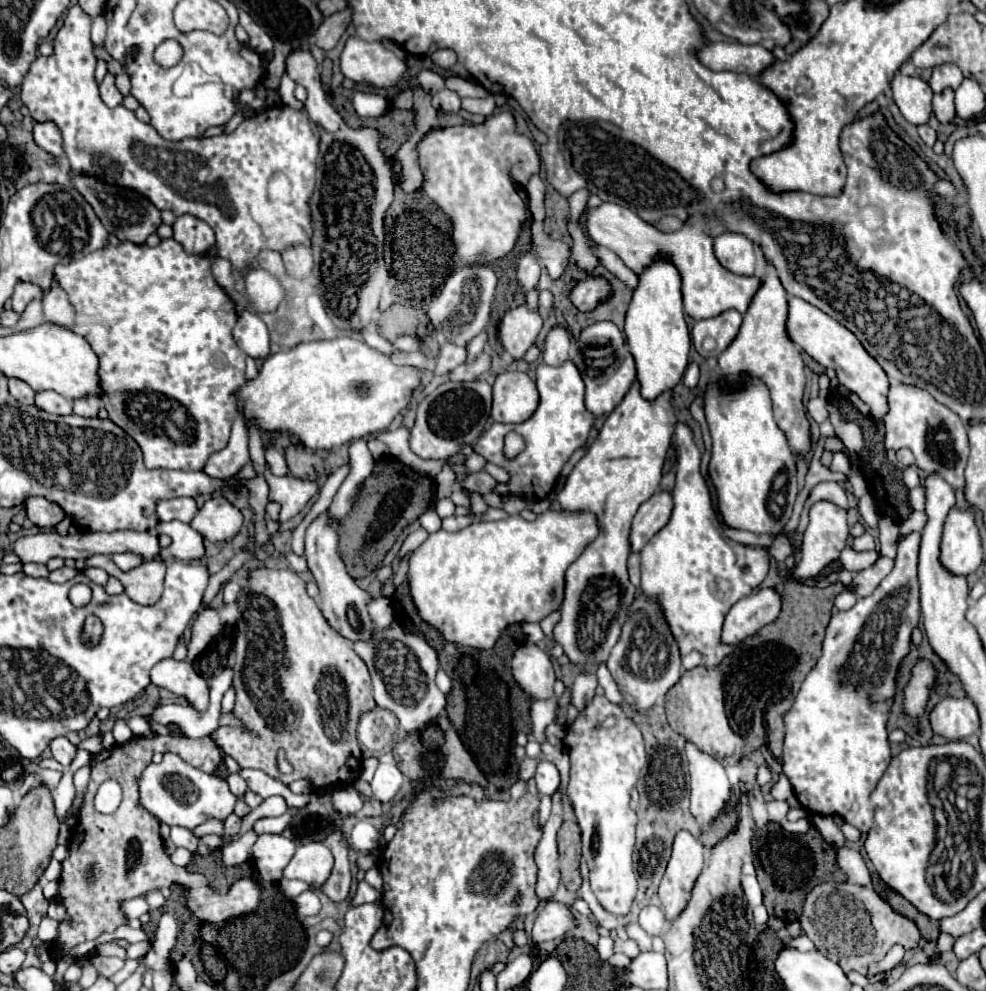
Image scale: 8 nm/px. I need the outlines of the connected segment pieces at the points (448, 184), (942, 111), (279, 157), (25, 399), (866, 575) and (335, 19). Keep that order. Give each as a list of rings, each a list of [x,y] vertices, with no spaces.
[[[501,111],[489,117],[481,125],[461,125],[435,129],[423,137],[419,143],[419,159],[425,175],[423,191],[443,207],[443,211],[453,221],[453,243],[457,257],[463,263],[493,263],[507,255],[517,237],[521,223],[525,221],[525,205],[517,195],[513,183],[527,183],[531,175],[539,173],[539,155],[529,137],[515,133],[515,121],[511,113]]]
[[[945,89],[933,97],[933,113],[941,123],[951,123],[955,119],[955,103],[953,89]]]
[[[79,5],[69,7],[63,25],[53,39],[53,53],[49,57],[37,57],[21,85],[21,101],[27,105],[29,115],[37,123],[53,121],[59,127],[63,135],[63,151],[73,173],[85,173],[89,177],[103,179],[109,185],[133,189],[147,197],[159,211],[171,209],[176,217],[189,214],[209,223],[217,235],[215,247],[219,255],[231,261],[235,269],[249,267],[261,249],[281,253],[295,243],[311,243],[313,227],[309,197],[315,187],[319,137],[311,129],[305,109],[281,105],[243,119],[241,125],[229,135],[165,141],[151,125],[139,121],[135,113],[123,105],[117,105],[115,109],[103,105],[99,85],[95,81],[97,59],[89,29],[91,17]]]
[[[9,379],[9,393],[23,405],[31,405],[35,399],[35,391],[25,381],[19,379]]]
[[[881,555],[871,567],[859,571],[859,573],[855,575],[853,583],[851,583],[851,589],[855,591],[855,595],[859,595],[859,597],[871,595],[871,593],[877,589],[877,585],[891,573],[893,565],[895,565],[893,559]]]
[[[347,7],[345,11],[339,11],[327,19],[323,19],[323,23],[319,25],[319,29],[315,31],[315,45],[319,49],[333,49],[339,41],[339,37],[343,35],[347,23],[351,21],[351,9]]]

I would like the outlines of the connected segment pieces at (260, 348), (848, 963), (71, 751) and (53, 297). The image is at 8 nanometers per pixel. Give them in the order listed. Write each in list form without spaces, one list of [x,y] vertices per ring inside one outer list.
[[[241,311],[233,329],[233,337],[243,353],[253,359],[265,359],[269,355],[269,331],[255,311]]]
[[[821,883],[807,893],[803,913],[799,917],[809,939],[831,961],[839,963],[843,971],[867,973],[869,963],[881,961],[893,945],[903,945],[905,951],[917,947],[921,935],[915,923],[895,913],[873,889],[849,883]]]
[[[55,737],[55,741],[51,741],[51,753],[53,753],[53,759],[57,759],[61,765],[69,765],[75,757],[75,747],[69,743],[67,737]]]
[[[51,287],[49,293],[43,297],[43,311],[45,311],[45,321],[63,325],[63,327],[73,327],[75,323],[75,311],[67,299],[67,293],[61,287]]]

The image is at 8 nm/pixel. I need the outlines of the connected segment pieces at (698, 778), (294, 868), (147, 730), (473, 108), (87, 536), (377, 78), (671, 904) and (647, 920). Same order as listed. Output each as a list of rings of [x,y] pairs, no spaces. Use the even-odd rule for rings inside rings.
[[[687,741],[685,753],[691,775],[691,813],[697,819],[699,827],[705,831],[729,799],[731,783],[725,775],[723,765],[709,753],[703,753],[697,745]]]
[[[299,841],[297,853],[285,869],[287,879],[301,879],[321,887],[333,869],[333,855],[321,841]]]
[[[129,717],[129,719],[125,719],[125,723],[133,731],[133,735],[137,735],[137,737],[147,737],[153,733],[153,729],[149,727],[149,723],[143,717]]]
[[[489,95],[487,99],[463,99],[463,109],[469,113],[481,113],[485,117],[489,117],[495,111],[495,99],[493,95]]]
[[[55,531],[51,533],[37,533],[37,535],[27,535],[27,537],[19,537],[13,541],[13,549],[15,555],[21,559],[21,563],[47,563],[53,557],[61,557],[61,559],[87,559],[89,555],[95,553],[105,553],[105,555],[113,555],[113,553],[135,553],[141,555],[143,559],[155,559],[159,553],[159,543],[157,537],[153,537],[151,533],[143,531],[115,531],[115,533],[77,533],[77,535],[59,535]]]
[[[349,37],[341,53],[341,71],[355,83],[369,83],[373,87],[407,87],[401,81],[407,71],[407,61],[395,57],[381,43],[369,43],[357,37]]]
[[[679,831],[673,841],[671,859],[659,885],[659,899],[667,911],[667,919],[675,919],[687,905],[691,887],[703,869],[705,853],[699,839],[689,831]]]
[[[649,905],[641,911],[639,915],[639,925],[651,935],[651,937],[657,937],[663,933],[663,927],[665,927],[665,915],[659,907],[655,905]]]

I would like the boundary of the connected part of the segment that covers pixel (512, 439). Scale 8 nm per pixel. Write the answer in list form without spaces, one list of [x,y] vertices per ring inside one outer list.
[[[509,431],[505,435],[505,449],[503,449],[503,453],[505,453],[507,459],[513,459],[515,455],[519,455],[523,451],[523,447],[525,447],[525,439],[519,433]]]

